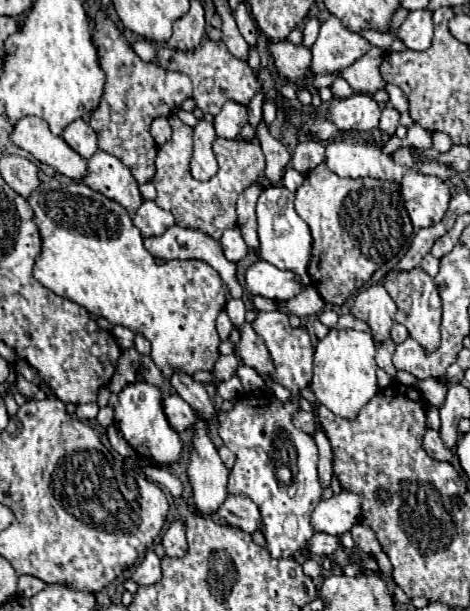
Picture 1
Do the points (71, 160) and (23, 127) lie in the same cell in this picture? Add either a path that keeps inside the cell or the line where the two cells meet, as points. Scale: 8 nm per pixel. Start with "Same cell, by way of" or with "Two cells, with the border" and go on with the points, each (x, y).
Same cell, by way of (44, 138)

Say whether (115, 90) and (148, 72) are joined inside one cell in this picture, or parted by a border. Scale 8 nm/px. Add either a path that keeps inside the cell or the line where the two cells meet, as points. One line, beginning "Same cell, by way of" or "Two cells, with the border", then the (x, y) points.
Same cell, by way of (132, 82)

